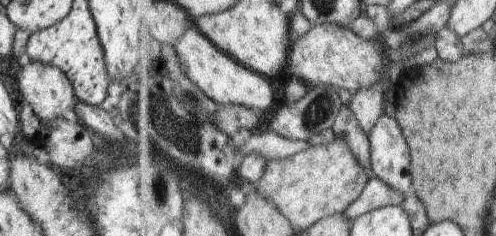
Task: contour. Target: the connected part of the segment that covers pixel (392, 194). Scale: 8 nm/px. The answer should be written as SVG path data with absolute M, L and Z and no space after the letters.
M377 176L373 178L369 187L367 187L363 197L353 203L351 209L346 211L346 213L349 217L353 217L353 220L356 220L362 215L380 208L403 205L407 199L409 199L409 195L401 193L399 189L389 185L385 179Z

